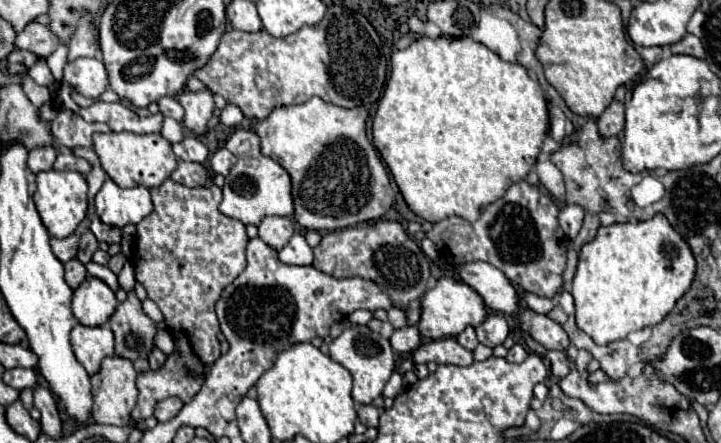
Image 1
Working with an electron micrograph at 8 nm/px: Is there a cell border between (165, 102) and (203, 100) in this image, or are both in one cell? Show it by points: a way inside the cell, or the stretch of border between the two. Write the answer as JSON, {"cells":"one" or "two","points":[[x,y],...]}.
{"cells":"two","points":[[176,97],[177,100],[180,102],[180,105],[182,105],[183,110],[185,111],[182,123]]}

